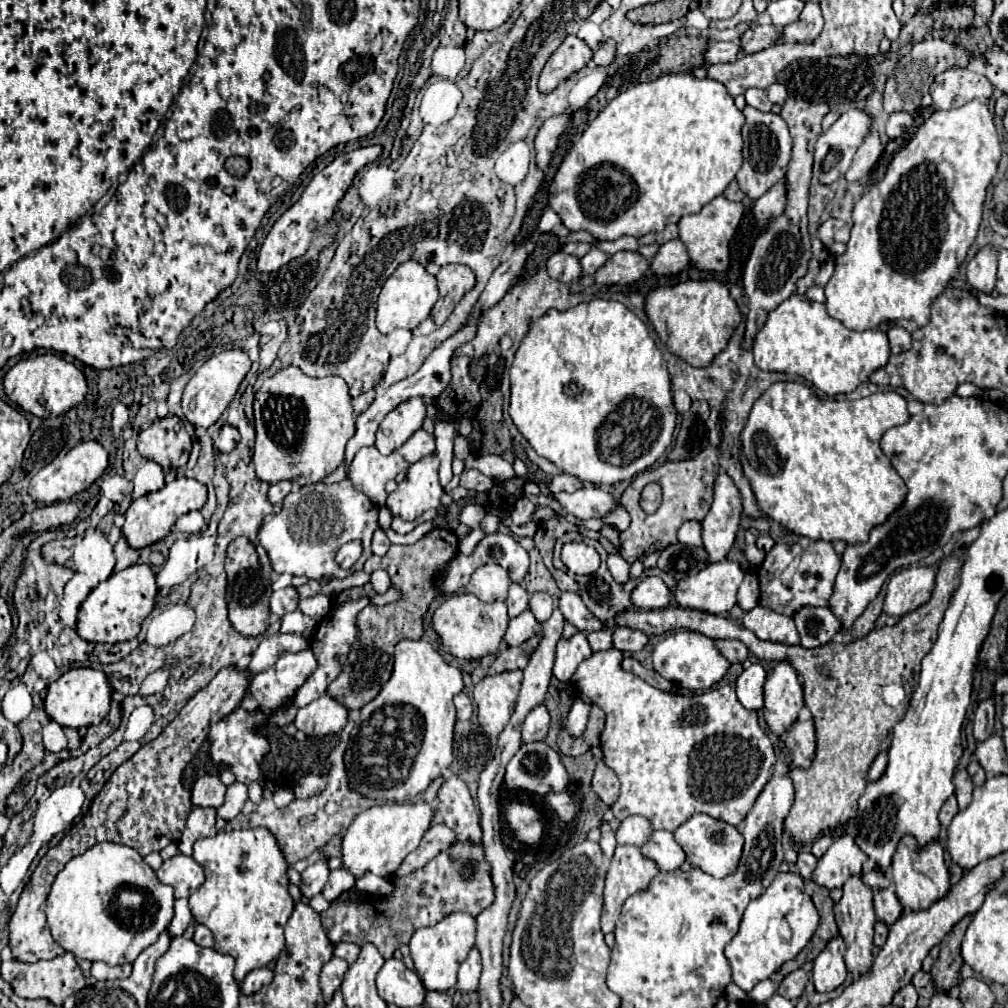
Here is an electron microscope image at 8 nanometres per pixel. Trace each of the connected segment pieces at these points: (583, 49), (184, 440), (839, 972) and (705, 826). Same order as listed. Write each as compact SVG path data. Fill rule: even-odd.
M568 35L568 39L564 39L564 43L560 45L560 51L552 53L552 59L548 59L548 63L540 73L538 81L540 93L554 91L564 79L586 67L590 59L592 49L576 35Z
M170 415L156 419L148 429L138 435L138 451L142 457L156 461L166 471L184 467L192 449L192 439L184 429L184 423Z
M834 937L828 941L828 945L820 951L820 955L814 959L814 985L816 991L826 993L834 991L838 985L844 983L846 979L846 965L844 965L844 951L846 945L842 937Z
M700 813L700 815L692 815L684 825L680 825L674 831L674 837L694 867L698 867L714 877L726 877L726 875L732 875L732 871L736 871L740 855L742 855L744 837L734 825Z

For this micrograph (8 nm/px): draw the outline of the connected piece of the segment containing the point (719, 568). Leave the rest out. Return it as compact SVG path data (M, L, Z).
M728 559L718 561L718 563L710 563L704 571L678 581L678 585L674 589L674 599L680 607L700 609L700 611L708 611L714 615L728 613L736 605L736 593L738 593L742 579L744 579L744 571L740 569L738 563L728 561Z

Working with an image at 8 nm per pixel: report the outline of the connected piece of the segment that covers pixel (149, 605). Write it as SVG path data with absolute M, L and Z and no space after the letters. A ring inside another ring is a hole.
M132 565L122 571L112 573L106 581L102 581L78 611L78 627L76 633L92 643L120 643L134 639L140 631L142 621L150 615L156 605L156 577L150 565Z

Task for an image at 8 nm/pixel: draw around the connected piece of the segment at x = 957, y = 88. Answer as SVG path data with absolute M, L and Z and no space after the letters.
M962 67L942 71L934 77L934 83L930 85L934 109L962 107L972 99L990 99L992 93L994 87L984 75Z

